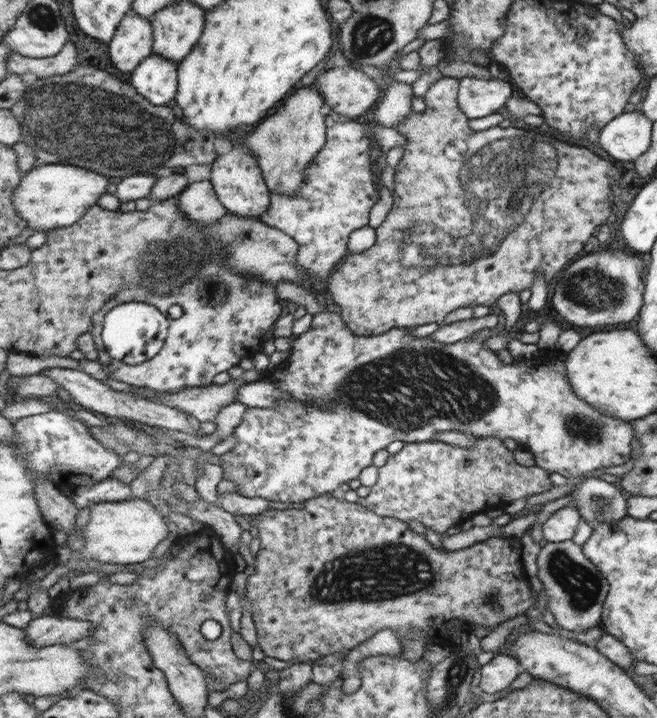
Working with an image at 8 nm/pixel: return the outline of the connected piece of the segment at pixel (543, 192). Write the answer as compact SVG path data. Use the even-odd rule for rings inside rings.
M441 76L433 84L429 85L429 88L425 91L423 96L425 109L421 111L421 113L410 112L405 116L404 120L398 122L396 126L393 128L405 137L406 144L402 147L402 157L399 159L398 165L394 171L393 177L393 194L392 194L392 205L387 215L385 216L382 223L374 229L376 233L376 240L374 244L367 250L365 253L357 253L357 254L348 254L347 259L343 260L343 264L339 266L339 271L335 272L335 275L331 277L331 281L328 282L327 291L332 295L332 299L339 307L341 307L341 317L342 320L346 322L346 325L351 329L351 332L354 333L355 336L375 336L390 330L393 327L409 327L414 328L416 326L421 326L429 323L441 323L445 316L461 307L474 307L476 305L484 305L490 308L493 307L495 303L497 303L498 298L501 295L505 295L506 292L516 292L518 293L520 290L530 289L531 284L534 283L535 274L541 274L543 276L543 284L548 286L549 284L553 284L553 278L555 278L555 274L559 272L559 270L563 271L565 269L565 264L581 250L581 246L589 240L589 236L593 234L593 230L611 214L611 208L609 208L609 204L607 204L607 196L611 194L611 178L615 178L615 180L619 180L619 176L617 176L617 170L615 170L615 166L611 164L611 162L607 162L607 160L595 155L588 149L584 147L580 147L577 145L569 145L567 143L563 143L557 141L554 137L547 135L544 132L544 129L536 129L537 126L528 125L528 129L516 128L510 125L507 128L500 128L497 126L493 126L491 128L475 132L469 128L468 118L459 110L458 104L456 103L456 94L458 91L458 80L454 77L446 77ZM559 178L569 178L565 184L561 182L561 186L551 186L551 184L555 184L555 180L559 180Z

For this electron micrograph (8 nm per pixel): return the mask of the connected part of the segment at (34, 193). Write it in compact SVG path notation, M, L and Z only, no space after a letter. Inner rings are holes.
M47 163L27 172L14 192L14 204L19 214L35 231L49 232L78 223L86 212L99 202L109 188L109 175L97 174L94 170L79 165Z

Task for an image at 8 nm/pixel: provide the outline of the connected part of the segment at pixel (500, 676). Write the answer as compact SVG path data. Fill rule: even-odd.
M494 653L494 656L481 666L479 670L479 688L486 694L487 698L494 692L507 689L507 686L517 678L517 662L509 655Z

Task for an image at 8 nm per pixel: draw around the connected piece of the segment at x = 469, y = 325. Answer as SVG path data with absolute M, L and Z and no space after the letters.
M497 312L489 313L482 318L471 318L469 320L461 320L461 322L453 322L447 325L438 325L438 328L427 338L435 342L442 342L443 344L453 344L458 340L465 339L466 336L481 330L481 328L492 329L497 324Z

